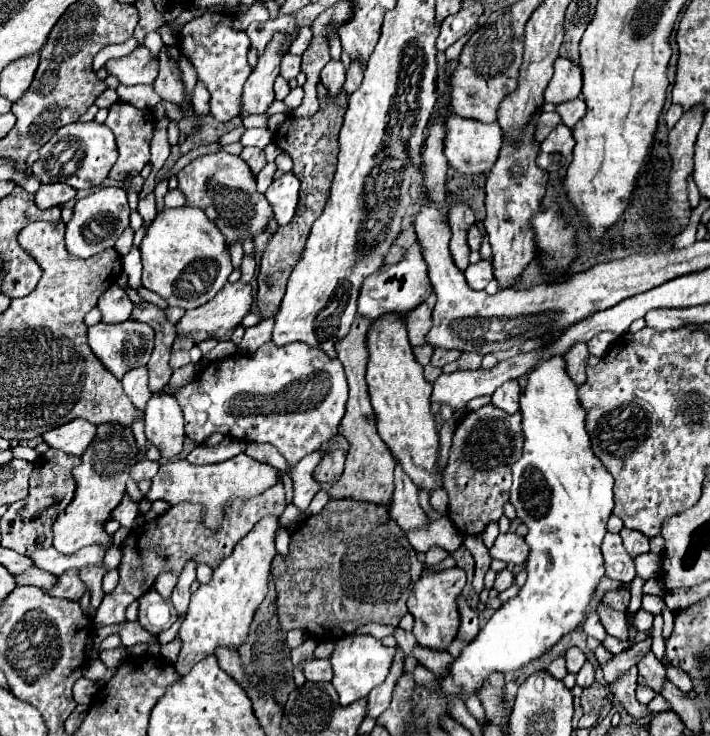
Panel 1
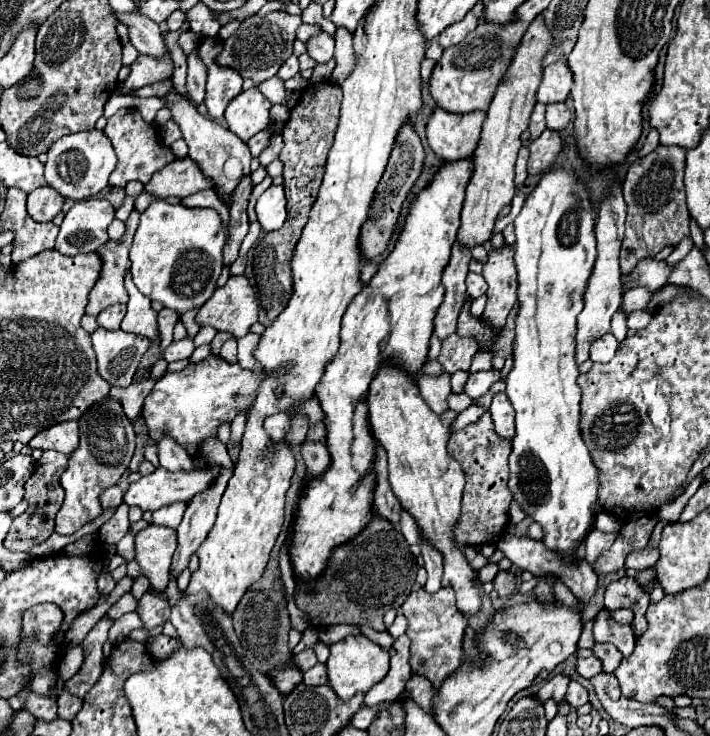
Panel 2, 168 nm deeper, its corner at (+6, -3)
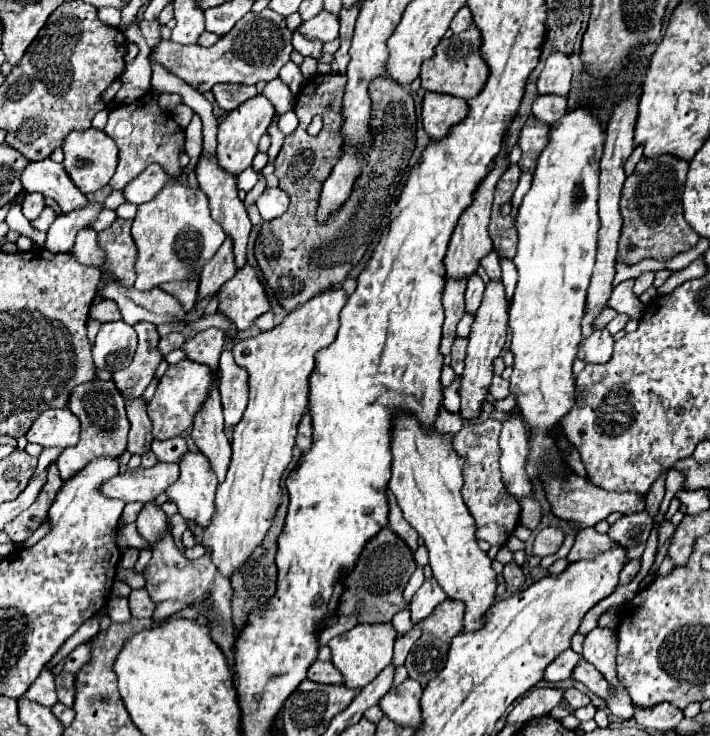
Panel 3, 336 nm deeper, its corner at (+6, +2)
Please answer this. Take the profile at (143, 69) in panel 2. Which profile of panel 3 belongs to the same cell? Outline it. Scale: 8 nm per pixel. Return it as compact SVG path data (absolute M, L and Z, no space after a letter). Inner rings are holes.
M265 8L259 14L249 12L241 18L235 28L221 36L213 46L203 48L199 44L183 46L171 40L163 40L155 48L155 58L175 76L191 84L197 92L209 92L219 82L237 82L237 84L257 84L261 80L269 82L277 78L281 66L287 62L287 30L271 30L271 28L287 28L285 18Z

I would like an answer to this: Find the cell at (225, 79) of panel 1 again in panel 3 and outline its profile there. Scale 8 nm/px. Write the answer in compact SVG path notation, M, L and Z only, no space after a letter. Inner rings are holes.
M219 84L219 86L213 86L213 94L215 94L217 104L223 110L231 112L237 106L241 106L243 102L247 102L249 98L255 98L259 92L257 92L255 86L245 86L245 84Z

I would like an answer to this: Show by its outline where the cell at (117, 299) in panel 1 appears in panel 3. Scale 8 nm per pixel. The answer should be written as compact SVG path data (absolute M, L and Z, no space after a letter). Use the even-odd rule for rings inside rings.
M101 300L101 302L97 302L97 304L91 306L91 318L99 320L99 322L103 324L103 322L121 320L121 314L119 314L119 308L115 306L115 302L111 302L111 300Z

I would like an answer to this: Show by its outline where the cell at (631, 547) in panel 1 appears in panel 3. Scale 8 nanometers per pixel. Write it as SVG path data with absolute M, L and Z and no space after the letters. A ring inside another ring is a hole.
M587 528L583 532L577 534L575 544L569 552L569 562L577 562L577 560L591 560L597 554L613 548L615 542L611 542L611 538L607 534L599 534L595 528Z

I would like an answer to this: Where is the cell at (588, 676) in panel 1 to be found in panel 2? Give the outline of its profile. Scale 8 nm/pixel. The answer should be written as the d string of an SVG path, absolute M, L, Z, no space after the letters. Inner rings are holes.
M571 681L571 683L569 683L569 689L567 689L565 699L569 701L569 705L571 705L573 709L577 709L579 705L583 705L583 703L587 703L587 701L589 701L589 693L587 693L587 689L585 689L581 683Z

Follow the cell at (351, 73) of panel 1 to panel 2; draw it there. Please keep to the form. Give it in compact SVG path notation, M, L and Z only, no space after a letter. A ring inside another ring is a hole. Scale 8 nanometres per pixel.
M337 29L335 33L335 61L337 65L331 73L331 81L341 85L357 65L357 57L353 51L353 35L343 29Z

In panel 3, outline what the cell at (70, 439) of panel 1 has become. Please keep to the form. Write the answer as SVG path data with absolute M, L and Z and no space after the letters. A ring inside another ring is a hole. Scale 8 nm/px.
M55 408L55 410L45 410L41 412L29 432L27 440L33 444L41 444L43 448L49 446L75 446L79 440L79 418L75 418L67 408Z

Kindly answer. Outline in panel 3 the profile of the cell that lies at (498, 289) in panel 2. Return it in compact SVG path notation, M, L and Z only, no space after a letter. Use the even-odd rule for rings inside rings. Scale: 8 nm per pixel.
M489 282L485 288L483 302L475 314L475 322L471 326L469 334L469 346L467 346L467 358L465 358L465 370L461 374L461 384L459 384L459 396L461 396L461 418L473 420L481 416L481 406L489 394L491 378L493 378L493 360L501 354L503 344L505 344L505 334L507 334L507 300L505 300L505 288L501 282Z

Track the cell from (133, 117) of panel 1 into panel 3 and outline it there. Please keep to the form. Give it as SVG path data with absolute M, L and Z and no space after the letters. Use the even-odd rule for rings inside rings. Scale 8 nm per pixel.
M151 88L137 102L115 106L109 112L109 122L105 126L105 134L119 148L119 166L109 182L113 190L123 190L123 186L127 182L131 182L131 178L139 176L153 162L161 164L167 174L175 174L177 178L183 174L183 168L179 166L179 154L183 152L185 130L173 120L171 114L167 114L159 108L159 92L157 90Z

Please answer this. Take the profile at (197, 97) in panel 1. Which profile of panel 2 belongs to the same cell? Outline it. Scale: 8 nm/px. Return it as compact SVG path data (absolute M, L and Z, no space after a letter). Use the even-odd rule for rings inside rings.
M197 49L187 57L189 71L187 71L187 95L195 105L201 105L205 99L205 83L207 83L207 67L199 63Z

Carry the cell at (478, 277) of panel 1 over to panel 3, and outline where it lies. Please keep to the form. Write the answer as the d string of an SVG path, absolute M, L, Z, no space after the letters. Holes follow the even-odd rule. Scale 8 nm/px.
M475 274L475 278L471 278L471 282L467 282L467 290L465 290L465 312L467 314L477 312L477 308L481 304L481 298L483 298L483 290L485 290L485 284Z

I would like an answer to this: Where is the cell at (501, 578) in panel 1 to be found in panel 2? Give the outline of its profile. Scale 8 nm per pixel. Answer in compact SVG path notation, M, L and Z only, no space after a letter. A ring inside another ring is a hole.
M499 571L497 577L493 579L493 587L499 593L499 597L509 597L515 593L517 583L515 583L515 575L513 571Z

